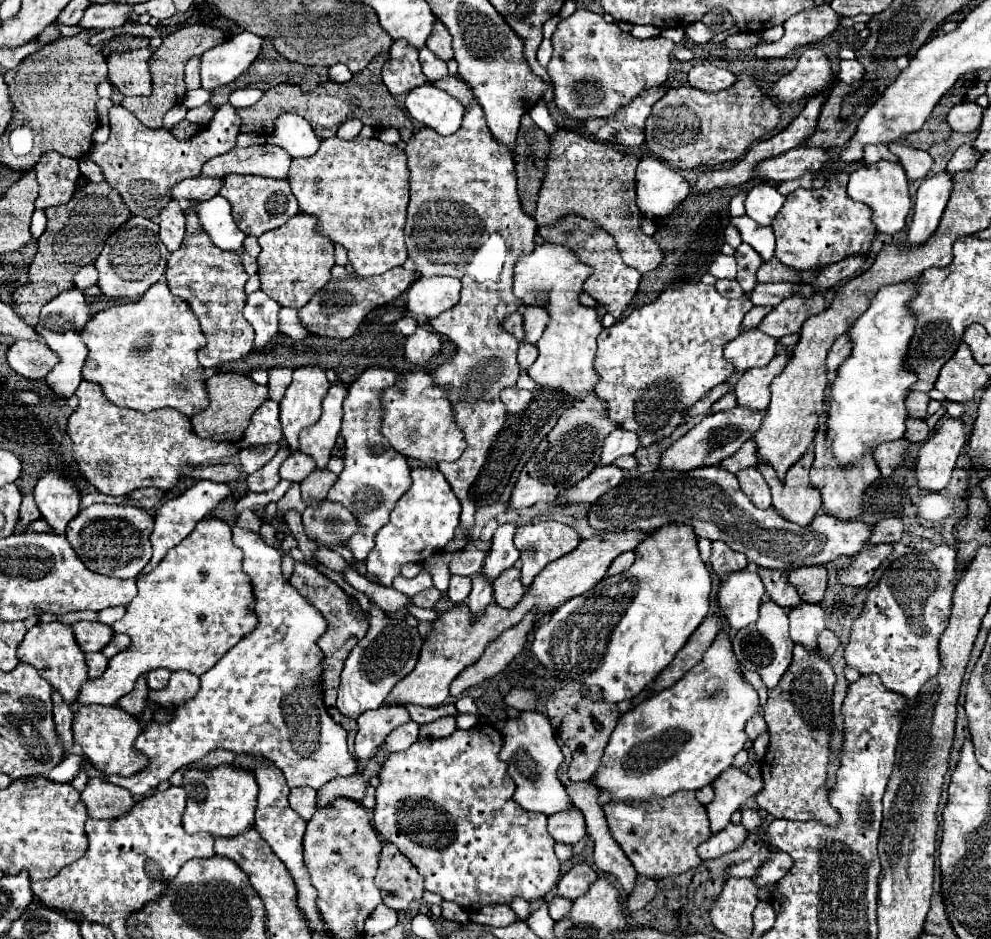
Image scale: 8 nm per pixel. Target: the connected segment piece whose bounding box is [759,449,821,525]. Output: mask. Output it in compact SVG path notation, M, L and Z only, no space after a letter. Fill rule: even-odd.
M809 449L795 465L791 465L785 477L779 479L769 463L759 461L759 471L773 495L773 507L779 511L781 517L797 525L809 525L811 519L821 511L819 489L809 483L811 463L813 451Z

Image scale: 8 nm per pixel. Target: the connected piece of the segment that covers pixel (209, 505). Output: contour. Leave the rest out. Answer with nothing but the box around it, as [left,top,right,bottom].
[141,481,229,575]

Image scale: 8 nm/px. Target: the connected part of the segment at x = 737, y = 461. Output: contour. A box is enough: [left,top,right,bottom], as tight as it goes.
[721,439,757,473]

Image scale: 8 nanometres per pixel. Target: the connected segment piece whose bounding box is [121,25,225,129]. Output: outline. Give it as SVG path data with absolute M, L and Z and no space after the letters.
M185 25L181 29L177 29L175 33L167 35L163 39L163 45L153 53L149 67L151 67L151 77L153 77L153 93L149 97L125 97L123 99L123 107L127 111L131 111L145 127L151 129L159 129L163 127L163 115L179 105L187 93L185 83L183 83L183 67L185 63L195 57L195 55L203 55L207 49L219 45L225 41L225 33L221 29L215 27L207 27L207 25Z

